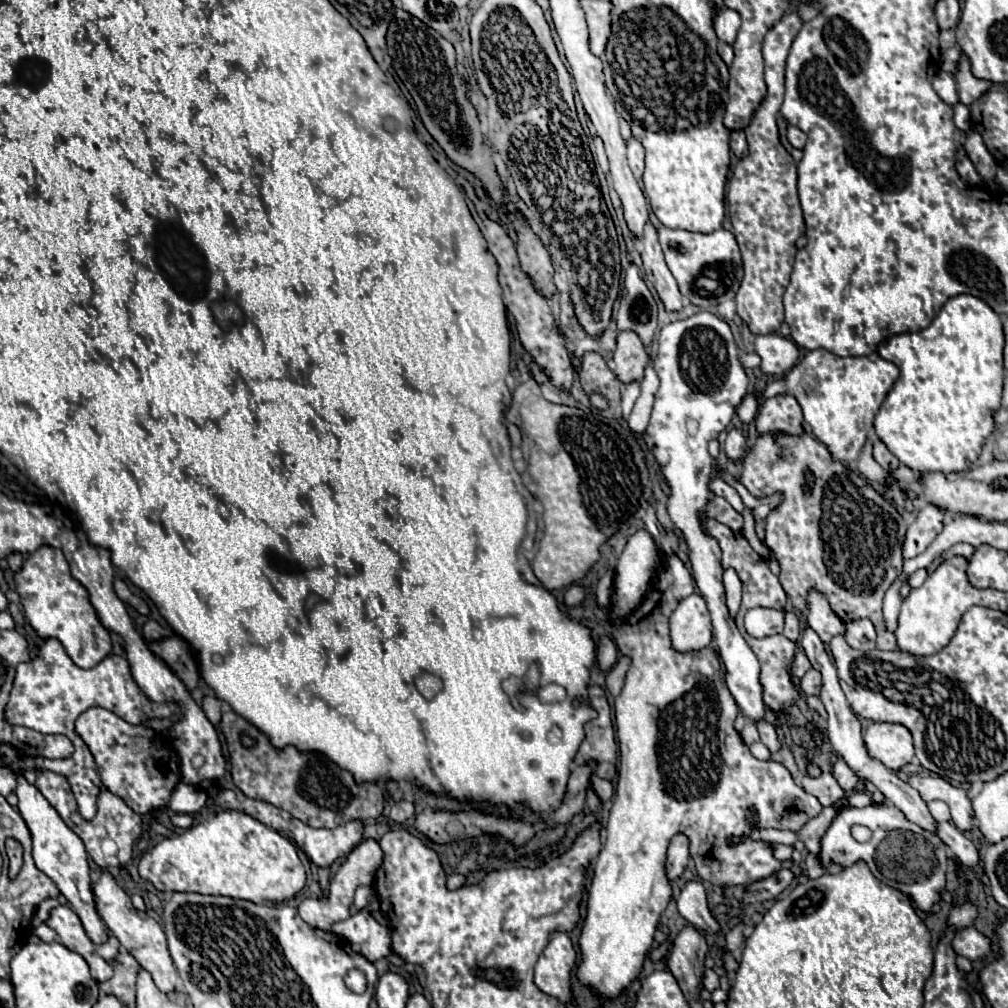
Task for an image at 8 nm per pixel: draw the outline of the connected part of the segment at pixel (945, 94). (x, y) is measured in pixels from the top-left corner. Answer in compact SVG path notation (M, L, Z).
M945 72L945 76L933 78L933 88L951 106L953 106L953 102L957 102L957 96L955 96L955 80L953 80L951 74Z

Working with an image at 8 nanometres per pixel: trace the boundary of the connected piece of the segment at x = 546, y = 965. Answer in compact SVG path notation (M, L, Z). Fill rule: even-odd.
M551 932L547 948L541 952L535 964L535 984L545 994L559 998L561 1002L571 1000L569 976L575 964L575 950L565 932Z

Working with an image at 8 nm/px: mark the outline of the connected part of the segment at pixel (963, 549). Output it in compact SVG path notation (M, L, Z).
M955 544L953 548L949 548L947 552L943 552L941 556L937 556L935 560L933 560L933 564L927 568L927 572L931 574L939 564L943 564L945 560L949 560L949 558L953 558L953 556L963 556L963 558L969 558L971 554L973 554L973 546L969 546L969 544Z

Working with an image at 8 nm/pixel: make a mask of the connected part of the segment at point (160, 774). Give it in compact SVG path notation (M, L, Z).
M89 708L87 712L83 712L77 718L75 730L85 740L85 744L89 746L89 750L91 750L95 762L97 762L97 768L99 768L99 774L101 774L101 782L105 784L105 788L111 794L119 796L133 812L137 812L141 816L151 812L153 808L167 806L173 790L181 782L179 754L177 754L177 750L173 750L171 744L167 744L163 740L157 740L157 732L153 728L133 726L133 724L125 722L123 718L119 718L115 712L105 710L105 708Z

